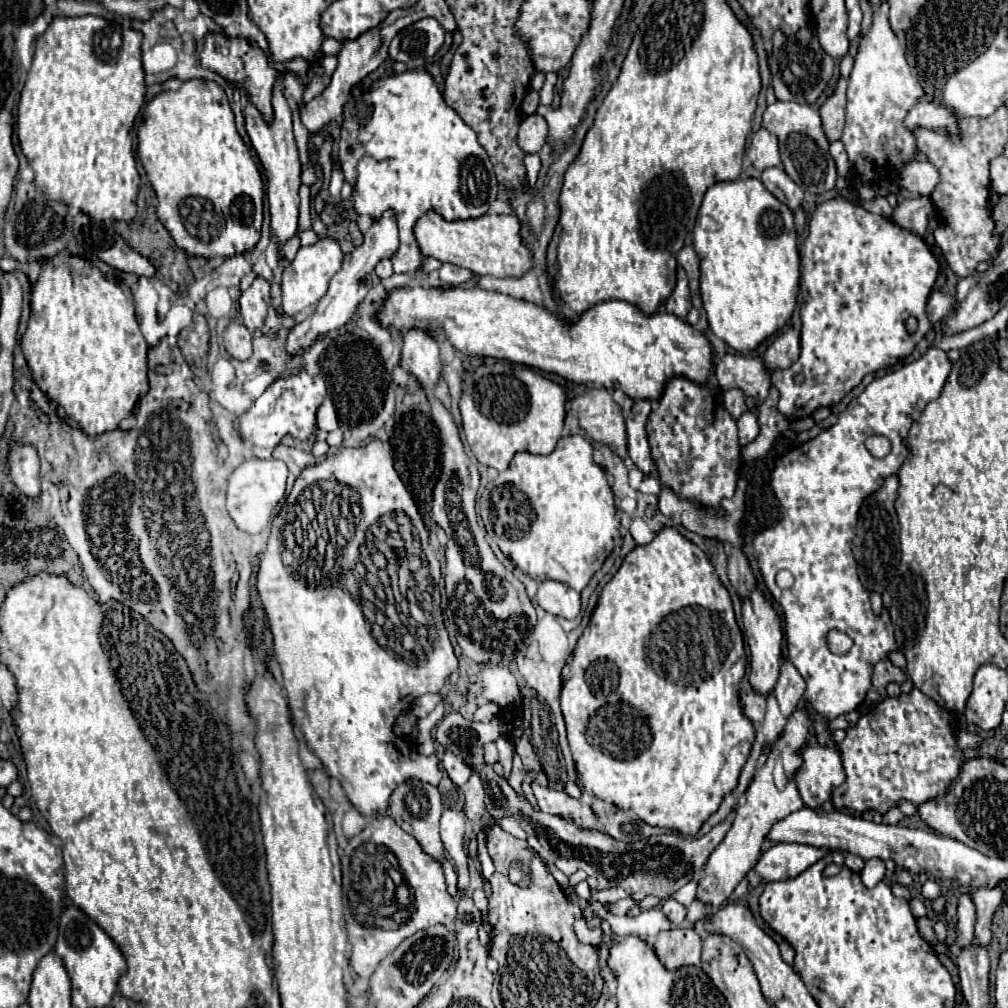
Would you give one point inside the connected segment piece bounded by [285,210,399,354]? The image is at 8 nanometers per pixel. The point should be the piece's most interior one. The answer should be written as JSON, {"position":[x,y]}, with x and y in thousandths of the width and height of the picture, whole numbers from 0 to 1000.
{"position":[348,282]}

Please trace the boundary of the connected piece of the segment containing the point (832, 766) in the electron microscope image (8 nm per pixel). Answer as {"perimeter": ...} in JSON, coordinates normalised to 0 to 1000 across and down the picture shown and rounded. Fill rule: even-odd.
{"perimeter":[[[803,740],[797,746],[797,762],[793,762],[789,776],[801,802],[816,800],[824,794],[826,782],[838,776],[838,764],[832,748],[822,740]]]}

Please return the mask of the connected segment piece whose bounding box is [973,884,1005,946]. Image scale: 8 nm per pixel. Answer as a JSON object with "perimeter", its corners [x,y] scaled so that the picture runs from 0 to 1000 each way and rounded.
{"perimeter":[[[983,879],[983,881],[969,881],[965,885],[965,893],[969,899],[969,929],[967,929],[967,937],[981,937],[983,935],[983,911],[987,907],[987,903],[995,897],[995,885],[997,879]]]}

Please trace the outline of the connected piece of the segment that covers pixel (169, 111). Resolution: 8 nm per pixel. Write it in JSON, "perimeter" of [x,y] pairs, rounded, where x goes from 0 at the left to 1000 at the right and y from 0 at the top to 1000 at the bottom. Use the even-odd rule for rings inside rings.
{"perimeter":[[[186,79],[178,89],[158,91],[144,105],[136,139],[136,155],[158,198],[156,214],[180,248],[201,256],[227,256],[253,246],[261,220],[261,177],[235,133],[229,105],[217,83]]]}

